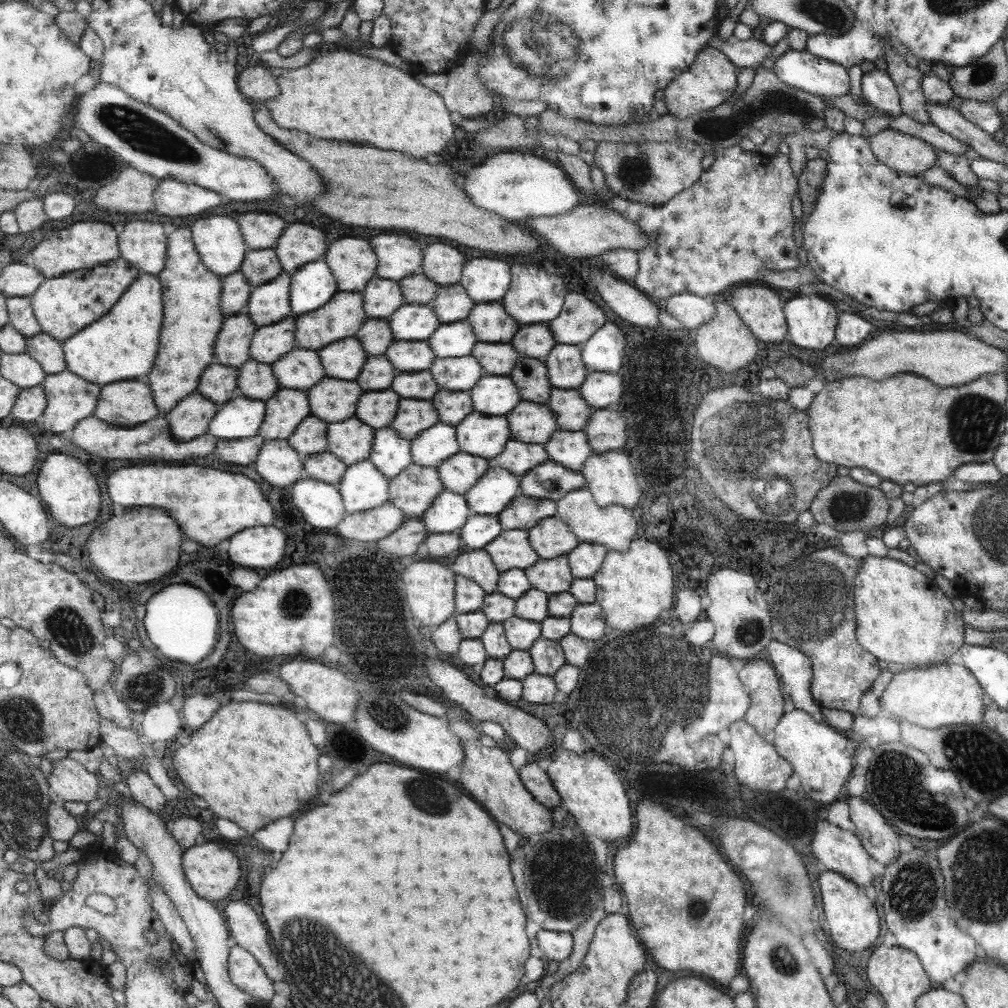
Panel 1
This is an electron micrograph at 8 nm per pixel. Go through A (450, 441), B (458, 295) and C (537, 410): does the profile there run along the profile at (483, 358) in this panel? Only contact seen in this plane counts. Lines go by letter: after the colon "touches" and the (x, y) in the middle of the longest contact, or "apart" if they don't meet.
A: apart
B: apart
C: apart

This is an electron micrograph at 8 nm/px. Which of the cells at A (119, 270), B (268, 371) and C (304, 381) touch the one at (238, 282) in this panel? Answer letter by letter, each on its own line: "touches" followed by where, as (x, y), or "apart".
A: apart
B: apart
C: apart

